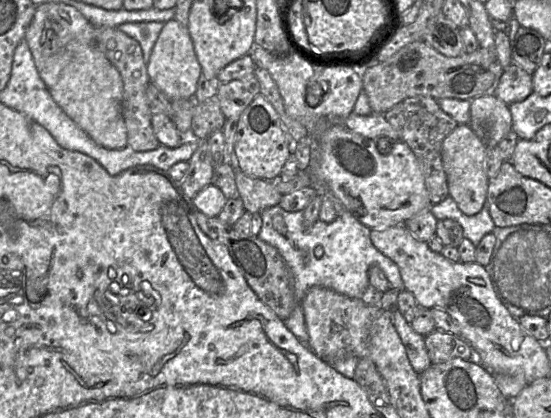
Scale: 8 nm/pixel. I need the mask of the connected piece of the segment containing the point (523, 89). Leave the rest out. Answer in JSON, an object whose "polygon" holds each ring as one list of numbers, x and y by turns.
{"polygon":[[513,63,502,70,491,91,507,105,525,100,532,92,532,75]]}

